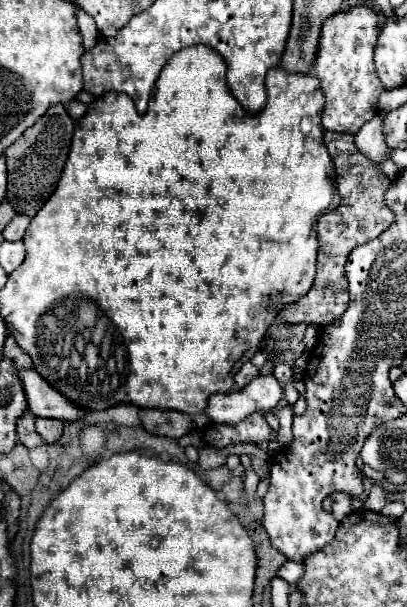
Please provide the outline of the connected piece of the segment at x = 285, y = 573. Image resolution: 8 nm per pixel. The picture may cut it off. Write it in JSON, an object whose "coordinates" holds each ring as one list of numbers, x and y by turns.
{"coordinates":[[284,562,284,566,280,566,280,570,276,572,278,578,286,580,288,584,296,584,302,578,304,570,302,570,302,562]]}

